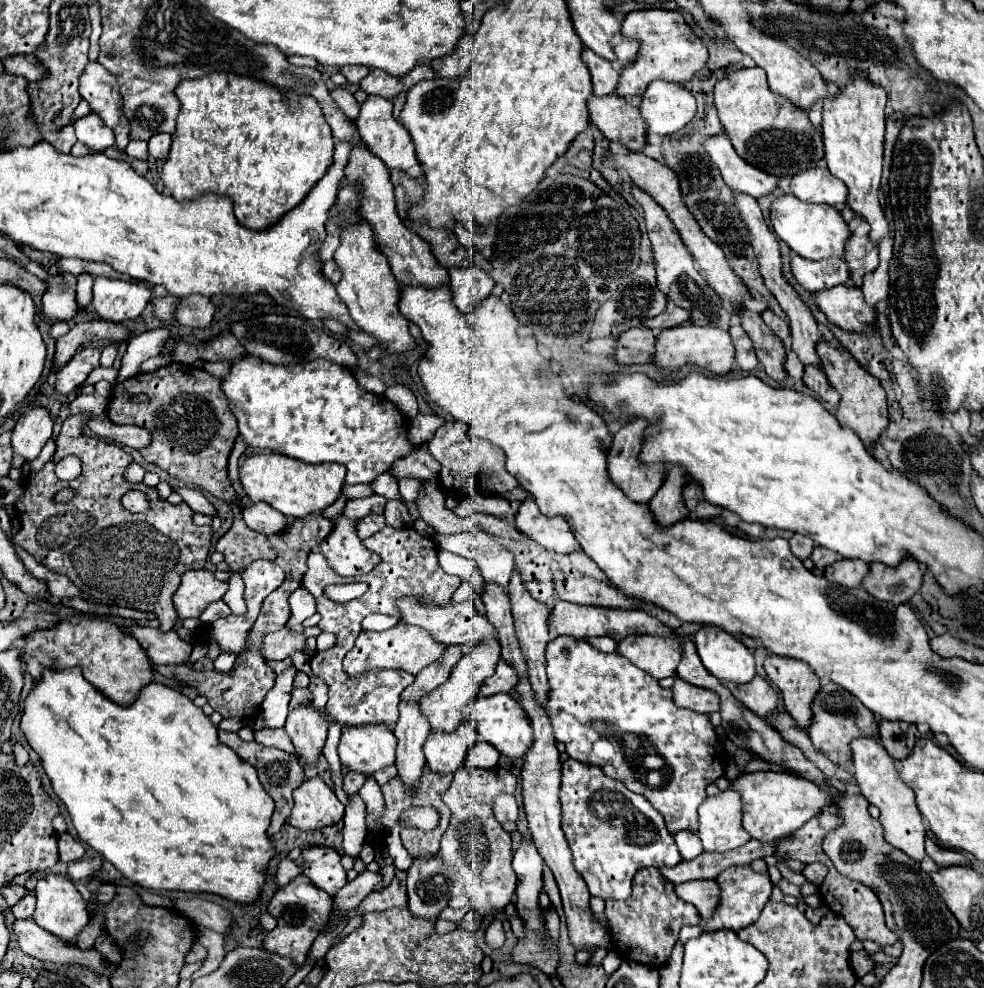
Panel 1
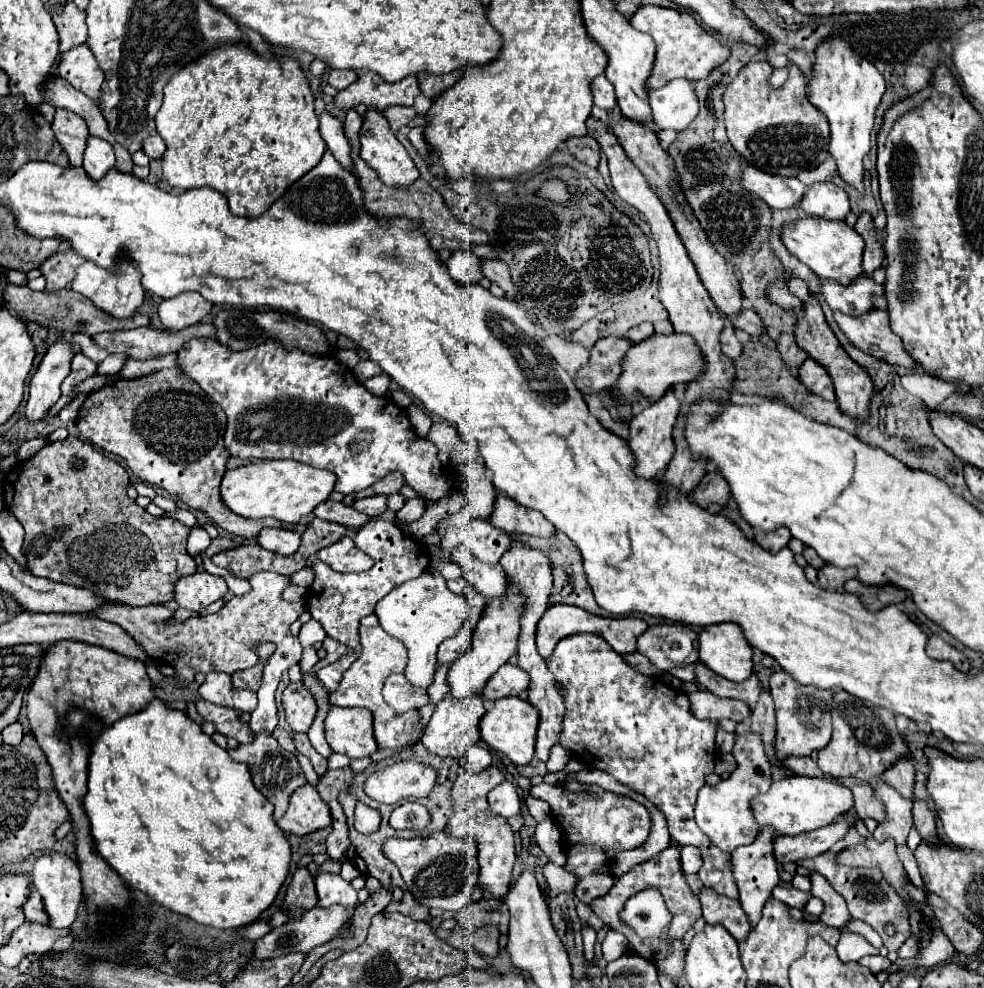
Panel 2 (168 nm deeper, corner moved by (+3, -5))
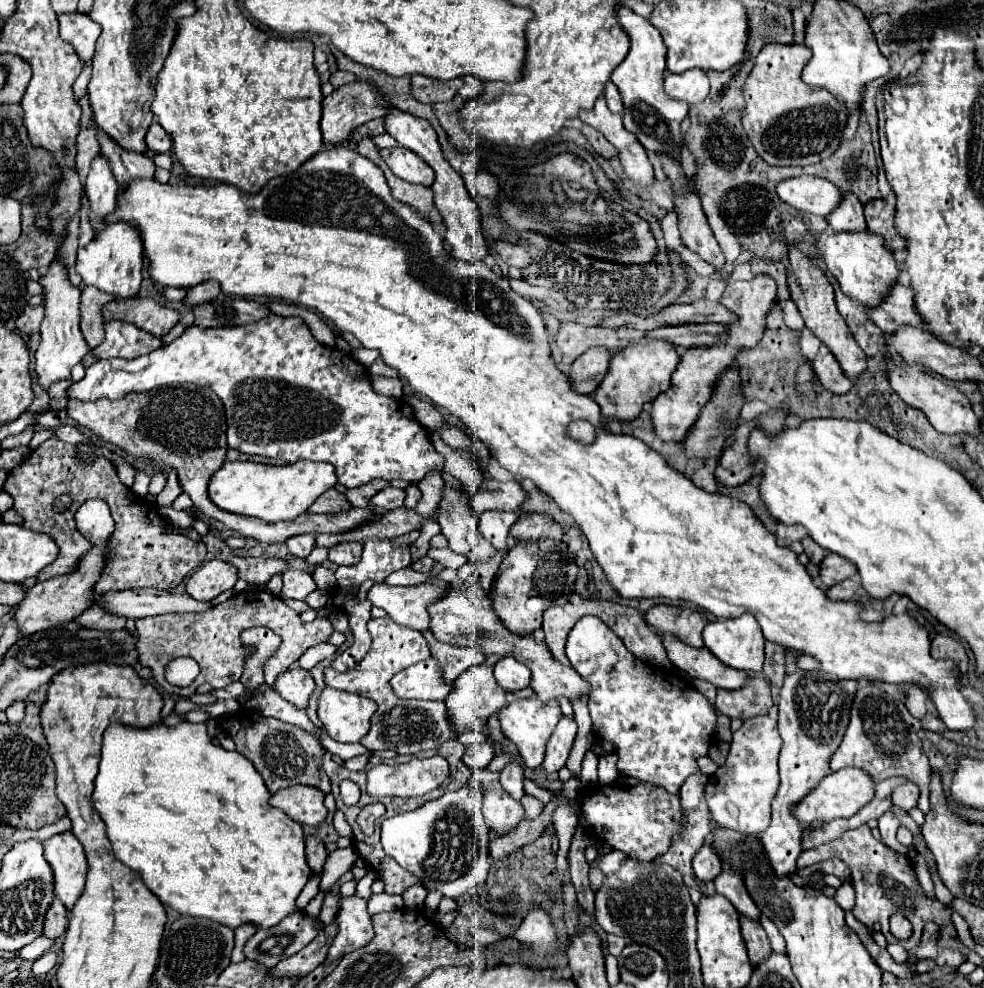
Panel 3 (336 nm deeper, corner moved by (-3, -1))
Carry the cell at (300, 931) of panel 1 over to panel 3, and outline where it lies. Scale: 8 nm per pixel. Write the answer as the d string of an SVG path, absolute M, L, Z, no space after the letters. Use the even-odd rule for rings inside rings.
M307 835L305 843L307 843L307 863L311 865L313 873L321 873L323 863L329 857L329 851L325 849L325 843L317 835Z

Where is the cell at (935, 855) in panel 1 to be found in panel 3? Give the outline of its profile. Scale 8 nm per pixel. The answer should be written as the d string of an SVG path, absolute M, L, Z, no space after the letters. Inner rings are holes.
M861 687L853 701L851 721L845 731L845 737L839 749L831 757L831 771L839 771L845 767L859 767L869 771L875 781L883 781L893 775L909 777L909 781L913 781L921 791L919 809L927 813L931 767L921 747L919 729L921 721L915 719L901 701L895 701L893 695L883 693L879 687Z

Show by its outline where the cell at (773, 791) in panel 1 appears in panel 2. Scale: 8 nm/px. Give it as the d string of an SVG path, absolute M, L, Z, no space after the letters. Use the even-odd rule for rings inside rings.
M785 777L781 781L771 783L767 793L761 793L751 799L751 809L759 829L771 827L775 835L799 835L805 831L819 829L829 825L839 815L843 815L853 805L853 795L847 787L835 785L833 781L815 779L815 777Z

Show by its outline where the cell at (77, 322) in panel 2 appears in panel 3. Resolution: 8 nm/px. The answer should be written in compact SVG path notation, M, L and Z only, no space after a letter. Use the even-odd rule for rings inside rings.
M125 299L125 301L111 301L105 305L103 311L103 319L119 319L119 321L127 321L133 323L145 331L149 331L151 335L163 337L167 335L173 325L179 323L179 313L171 307L163 307L153 299Z

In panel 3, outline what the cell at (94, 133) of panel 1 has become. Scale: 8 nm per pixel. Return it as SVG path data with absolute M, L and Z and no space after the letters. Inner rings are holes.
M95 157L91 173L85 183L87 199L89 199L89 223L95 233L105 229L105 217L117 205L117 181L109 169L105 157Z

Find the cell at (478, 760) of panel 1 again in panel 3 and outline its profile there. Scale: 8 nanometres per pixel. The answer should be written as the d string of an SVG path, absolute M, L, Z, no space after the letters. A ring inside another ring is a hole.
M485 741L485 743L475 743L475 745L465 747L463 761L467 763L471 771L477 771L477 769L485 769L493 757L495 757L493 745Z

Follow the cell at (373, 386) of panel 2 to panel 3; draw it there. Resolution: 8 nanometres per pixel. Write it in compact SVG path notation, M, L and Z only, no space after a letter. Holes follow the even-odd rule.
M375 359L375 363L369 367L369 373L371 373L371 375L387 375L387 377L399 377L399 373L397 373L393 367L385 365L381 359Z

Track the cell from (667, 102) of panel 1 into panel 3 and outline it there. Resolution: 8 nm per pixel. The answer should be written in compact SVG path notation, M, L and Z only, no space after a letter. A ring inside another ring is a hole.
M693 69L689 73L667 73L665 91L673 99L683 99L689 105L701 103L709 95L709 79L703 69Z

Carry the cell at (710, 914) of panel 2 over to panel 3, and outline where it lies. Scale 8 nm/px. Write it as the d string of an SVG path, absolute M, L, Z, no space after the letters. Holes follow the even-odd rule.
M741 917L741 929L743 929L745 943L747 943L749 959L757 967L771 953L771 945L769 945L769 939L767 939L767 933L765 933L765 929L761 929L761 925L757 921L751 921L747 917Z

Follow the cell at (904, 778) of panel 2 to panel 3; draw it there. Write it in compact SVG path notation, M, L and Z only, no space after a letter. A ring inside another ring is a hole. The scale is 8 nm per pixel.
M905 783L893 791L893 805L903 811L917 807L917 799L919 799L919 789L915 783Z

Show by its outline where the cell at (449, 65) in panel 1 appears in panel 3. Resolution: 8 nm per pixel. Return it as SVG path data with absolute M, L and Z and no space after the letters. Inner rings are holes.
M413 75L411 77L411 93L417 97L417 101L425 103L439 103L439 101L449 101L459 87L463 85L461 79L449 79L449 81L437 81L425 75Z

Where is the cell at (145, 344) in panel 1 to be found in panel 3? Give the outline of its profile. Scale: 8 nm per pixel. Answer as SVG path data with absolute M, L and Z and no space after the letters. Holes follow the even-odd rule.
M205 281L205 283L189 289L183 303L187 303L189 307L195 307L195 305L213 301L219 293L221 293L221 285L217 285L217 281Z

